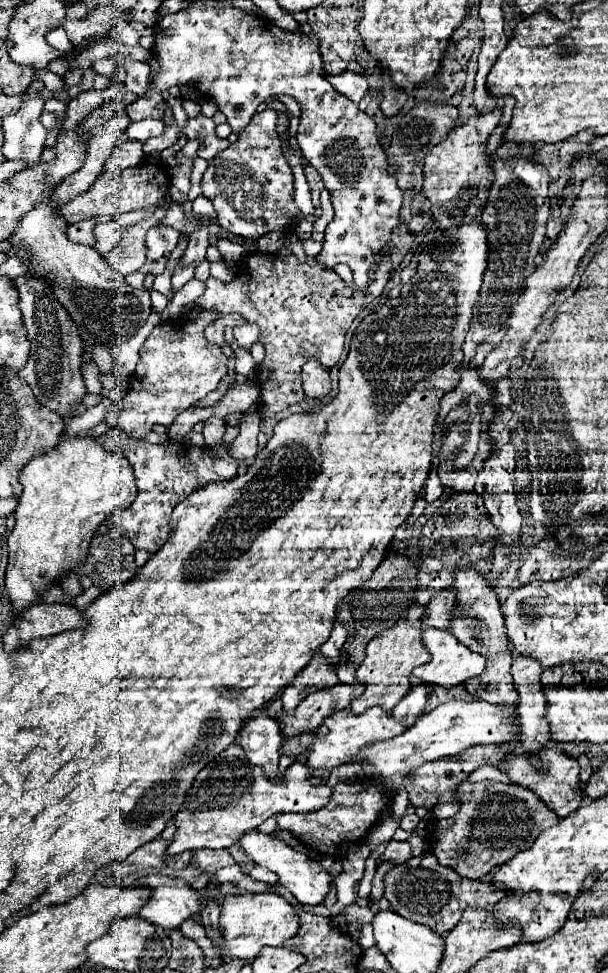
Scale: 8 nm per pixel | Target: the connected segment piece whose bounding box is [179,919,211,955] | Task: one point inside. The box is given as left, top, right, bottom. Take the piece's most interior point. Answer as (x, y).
(190, 928)

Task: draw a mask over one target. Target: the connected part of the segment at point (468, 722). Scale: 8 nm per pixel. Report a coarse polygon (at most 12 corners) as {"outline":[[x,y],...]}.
{"outline":[[447,701],[399,737],[365,745],[359,765],[397,787],[427,761],[475,745],[521,753],[515,709]]}

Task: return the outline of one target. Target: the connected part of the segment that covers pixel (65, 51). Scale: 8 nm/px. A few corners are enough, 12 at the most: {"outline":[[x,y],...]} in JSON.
{"outline":[[63,27],[45,35],[47,43],[69,57],[73,45]]}

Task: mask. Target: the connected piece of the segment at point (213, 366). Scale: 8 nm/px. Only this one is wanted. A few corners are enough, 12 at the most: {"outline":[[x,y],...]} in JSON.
{"outline":[[159,323],[121,401],[119,427],[145,439],[217,389],[227,357],[205,327]]}

